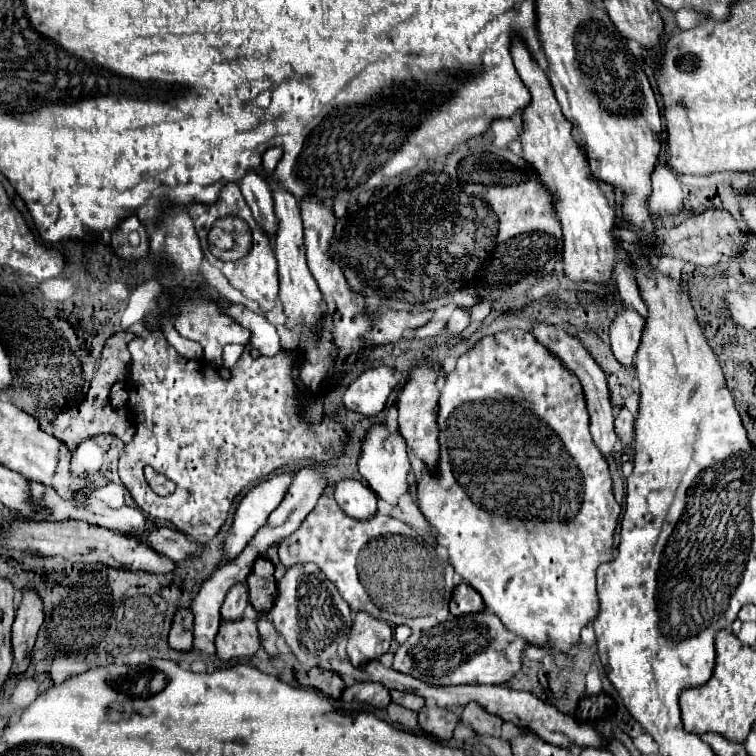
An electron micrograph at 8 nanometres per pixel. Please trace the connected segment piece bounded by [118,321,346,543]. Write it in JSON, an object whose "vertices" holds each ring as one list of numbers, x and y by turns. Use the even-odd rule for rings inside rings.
{"vertices":[[138,321,128,331,136,335,128,345,132,365,130,377,126,381,126,391,130,395,128,407,136,419,136,435,134,441,126,445,126,453,120,457,118,475,134,497,136,505,150,517,164,519,184,535,200,543,208,543,226,521,234,499,250,483,298,459,310,459,314,463,326,465,344,451,346,431,342,425,334,423,328,415,320,425,306,425,302,421,300,409,294,401,296,387,302,387,298,379,296,351,280,351,276,357,258,359,252,359,246,351,232,367,232,379,224,381,218,375,218,369,206,365,204,361,190,361,178,355,176,349,164,339,160,329,148,331,144,321],[146,465,152,465,156,473,174,479,176,491,168,497,156,495,144,477]]}

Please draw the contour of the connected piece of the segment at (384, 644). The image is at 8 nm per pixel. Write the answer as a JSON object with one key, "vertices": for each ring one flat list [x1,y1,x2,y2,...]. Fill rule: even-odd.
{"vertices":[[358,611,354,617,354,625,348,633,348,657,354,667,370,659,380,659,390,649,392,627,382,619,376,619,364,611]]}

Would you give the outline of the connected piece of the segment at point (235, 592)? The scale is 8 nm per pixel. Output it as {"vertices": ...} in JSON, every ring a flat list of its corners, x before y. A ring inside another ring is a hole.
{"vertices":[[236,583,228,591,228,595,226,595,224,603,222,603,222,615,224,615,224,619,230,619,230,621,240,619,244,615,246,605,248,605,248,589,246,589,246,583]]}

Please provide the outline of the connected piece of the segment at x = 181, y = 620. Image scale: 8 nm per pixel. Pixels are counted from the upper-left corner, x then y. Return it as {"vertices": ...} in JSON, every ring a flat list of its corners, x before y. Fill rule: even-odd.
{"vertices":[[190,609,176,611,168,643,176,651,190,651,192,649,192,631,194,631,194,615]]}

